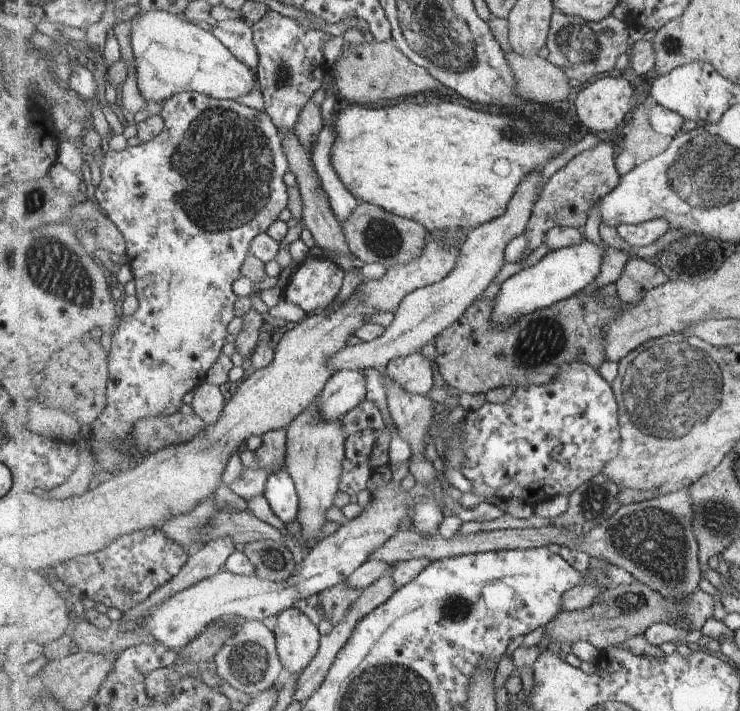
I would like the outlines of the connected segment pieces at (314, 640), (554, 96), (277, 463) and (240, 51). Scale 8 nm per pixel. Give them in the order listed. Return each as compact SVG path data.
M291 607L282 611L274 628L278 653L290 674L301 674L318 656L322 633L307 614Z
M517 51L506 54L518 77L519 96L537 103L567 101L573 86L567 71L538 55L523 56Z
M281 428L267 432L262 436L263 444L259 450L259 468L265 470L267 476L277 474L286 468L288 457L288 428Z
M227 19L217 22L212 32L233 52L245 66L257 69L260 54L255 44L252 25L247 26L242 19Z

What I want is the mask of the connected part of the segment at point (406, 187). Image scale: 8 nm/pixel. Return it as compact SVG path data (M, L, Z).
M403 98L402 102L398 102L395 105L378 108L371 108L369 105L351 104L346 108L339 109L337 114L335 124L337 126L337 140L335 140L331 150L331 162L335 172L341 177L343 184L353 196L357 197L357 200L377 205L379 208L384 208L387 212L395 214L395 216L414 220L428 231L436 231L437 229L453 230L456 228L469 231L481 226L481 224L495 220L499 216L503 216L507 212L511 198L515 196L515 192L518 191L522 180L530 176L531 172L542 170L547 162L551 162L555 156L559 156L569 146L567 142L561 142L561 140L553 138L547 132L541 132L541 148L523 148L523 144L529 142L529 140L500 140L500 137L505 137L503 135L503 128L506 126L505 122L505 118L503 119L500 115L488 114L488 112L483 112L481 109L475 110L475 108L469 108L469 106L462 106L459 102L450 102L448 100L444 100L439 104L426 102L415 104L411 100Z

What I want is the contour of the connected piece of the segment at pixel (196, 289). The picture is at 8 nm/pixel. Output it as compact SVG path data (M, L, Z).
M197 91L183 92L161 103L161 115L165 120L165 130L157 138L148 143L139 143L136 147L127 147L123 151L109 149L99 162L101 169L101 182L95 188L95 197L102 210L111 218L123 233L126 242L127 264L133 274L138 309L133 315L122 316L117 334L111 337L111 350L109 352L111 367L111 382L107 389L107 408L102 415L91 425L88 442L97 456L97 462L102 469L109 472L121 473L132 468L136 463L135 454L135 424L139 420L149 417L166 417L176 412L185 404L183 398L203 382L215 362L222 355L221 350L229 337L229 322L235 318L235 302L237 294L233 290L233 282L241 276L241 268L251 253L251 242L261 233L267 233L269 228L280 219L283 210L289 206L289 186L285 184L285 174L290 171L286 149L283 148L283 137L278 125L264 110L256 110L233 99L216 99Z

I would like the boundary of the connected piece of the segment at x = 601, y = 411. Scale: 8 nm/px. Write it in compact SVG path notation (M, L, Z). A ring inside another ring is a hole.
M587 362L569 363L549 384L523 384L503 403L485 403L465 418L465 464L461 472L473 484L473 494L488 498L517 499L532 507L546 498L571 498L586 482L603 474L603 468L622 449L618 397L599 370Z

